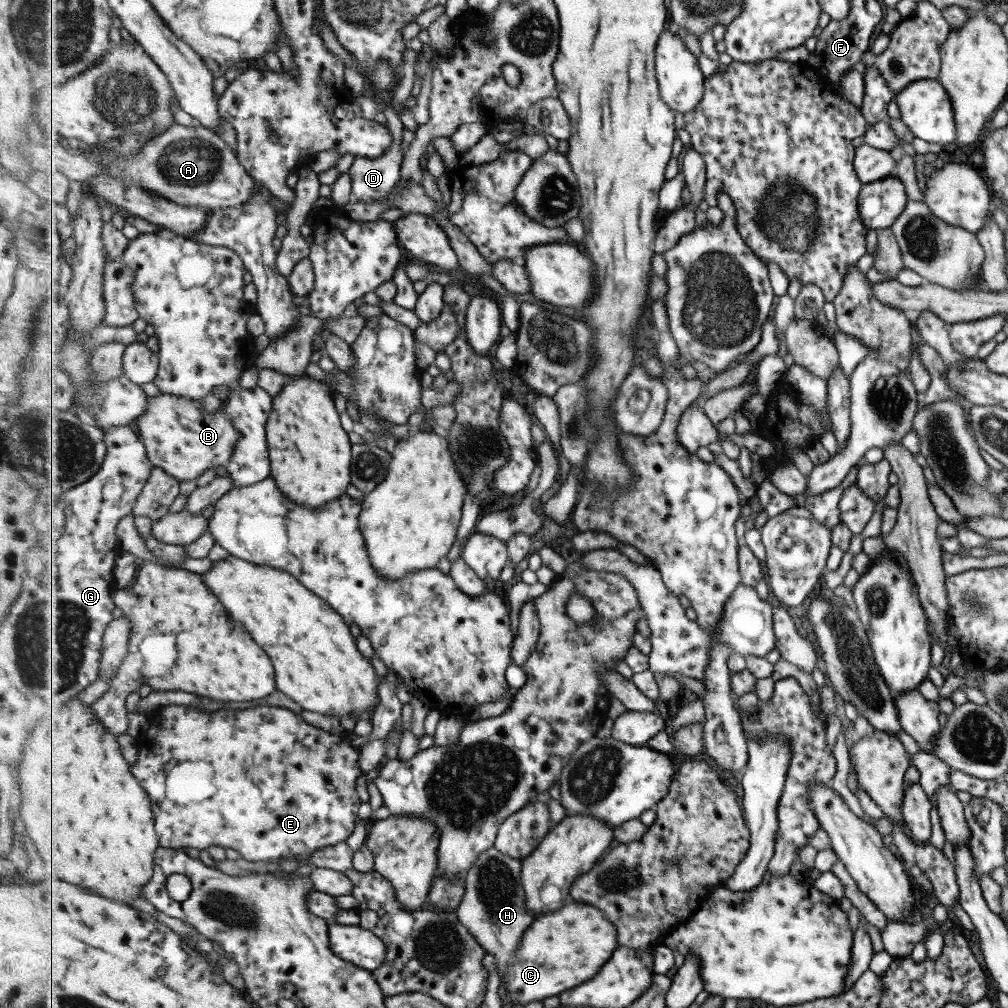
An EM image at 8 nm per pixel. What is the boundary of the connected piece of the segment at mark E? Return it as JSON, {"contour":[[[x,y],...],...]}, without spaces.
{"contour":[[[262,705],[245,710],[220,709],[209,714],[190,706],[167,706],[151,720],[151,727],[144,727],[137,737],[138,759],[132,765],[136,777],[152,798],[153,812],[156,814],[156,831],[161,847],[183,849],[186,846],[205,850],[209,846],[233,848],[246,860],[253,862],[279,862],[297,859],[301,865],[311,865],[311,858],[319,849],[327,849],[345,843],[356,827],[361,798],[357,794],[357,778],[361,776],[360,749],[353,748],[344,735],[332,734],[323,728],[313,727],[303,720],[303,716],[281,706]]]}

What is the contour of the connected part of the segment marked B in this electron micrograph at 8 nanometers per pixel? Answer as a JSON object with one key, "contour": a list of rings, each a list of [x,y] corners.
{"contour":[[[161,392],[151,398],[147,412],[135,420],[135,427],[156,468],[165,470],[180,482],[197,480],[201,474],[219,466],[226,467],[241,439],[241,431],[233,426],[223,406],[213,414],[204,411],[204,399],[178,397]]]}

